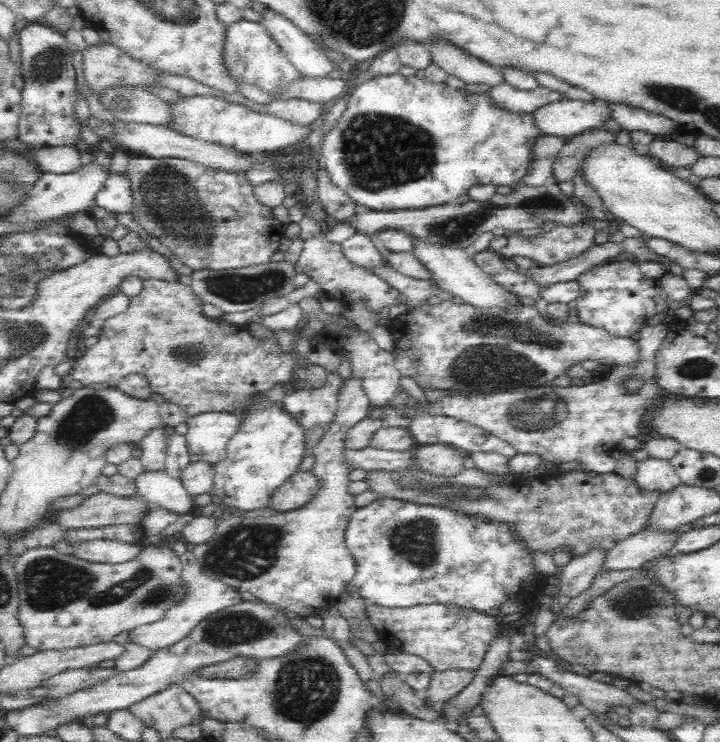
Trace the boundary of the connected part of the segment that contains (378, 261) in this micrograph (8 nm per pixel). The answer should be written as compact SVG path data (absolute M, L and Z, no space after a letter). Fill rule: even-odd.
M355 234L341 244L343 253L351 263L356 266L374 270L382 265L386 265L386 261L374 244L366 235Z

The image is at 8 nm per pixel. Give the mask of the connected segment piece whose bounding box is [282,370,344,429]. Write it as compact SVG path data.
M337 370L326 372L326 380L320 388L302 387L286 394L283 407L302 428L327 426L336 412L338 388L344 379Z

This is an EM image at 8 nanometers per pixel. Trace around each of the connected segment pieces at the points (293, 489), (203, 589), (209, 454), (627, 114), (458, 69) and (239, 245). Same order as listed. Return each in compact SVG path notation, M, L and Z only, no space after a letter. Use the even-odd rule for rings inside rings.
M296 471L274 490L266 507L277 513L294 511L314 497L316 490L318 480L312 471Z
M186 552L180 556L182 564L181 579L185 596L174 604L162 618L150 624L144 624L129 632L129 640L141 644L152 652L162 650L171 644L184 640L206 617L225 611L230 606L244 604L247 598L241 596L236 590L228 588L221 580L208 577L196 562L190 562L190 554Z
M207 412L189 417L187 432L184 434L186 448L192 456L198 456L207 463L221 461L225 456L225 446L238 430L239 422L236 415L227 412Z
M609 104L609 106L612 119L614 119L623 130L625 129L631 133L634 131L642 131L655 137L668 136L670 134L677 135L676 131L678 131L679 125L664 116L620 104Z
M444 40L430 45L432 63L447 76L456 77L464 85L486 85L490 89L506 84L502 70L447 44Z
M138 156L129 158L125 173L130 178L131 192L133 197L133 206L130 213L132 218L144 232L149 234L151 238L157 240L158 245L165 246L172 255L175 256L179 262L182 262L184 266L192 268L192 270L226 270L228 268L244 268L244 266L252 266L252 264L266 264L270 262L270 256L274 252L278 252L278 246L282 242L282 238L285 238L284 233L290 221L282 216L282 212L277 209L268 208L268 206L258 201L255 194L254 186L250 185L250 182L245 176L244 170L226 170L225 168L210 168L204 166L199 162L193 160L186 160L182 158L154 158L146 156Z

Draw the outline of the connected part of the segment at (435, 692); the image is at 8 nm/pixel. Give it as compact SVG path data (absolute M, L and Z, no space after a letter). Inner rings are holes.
M474 671L433 672L430 684L424 690L424 705L427 710L438 709L444 702L454 698L463 688L472 683L474 676Z

